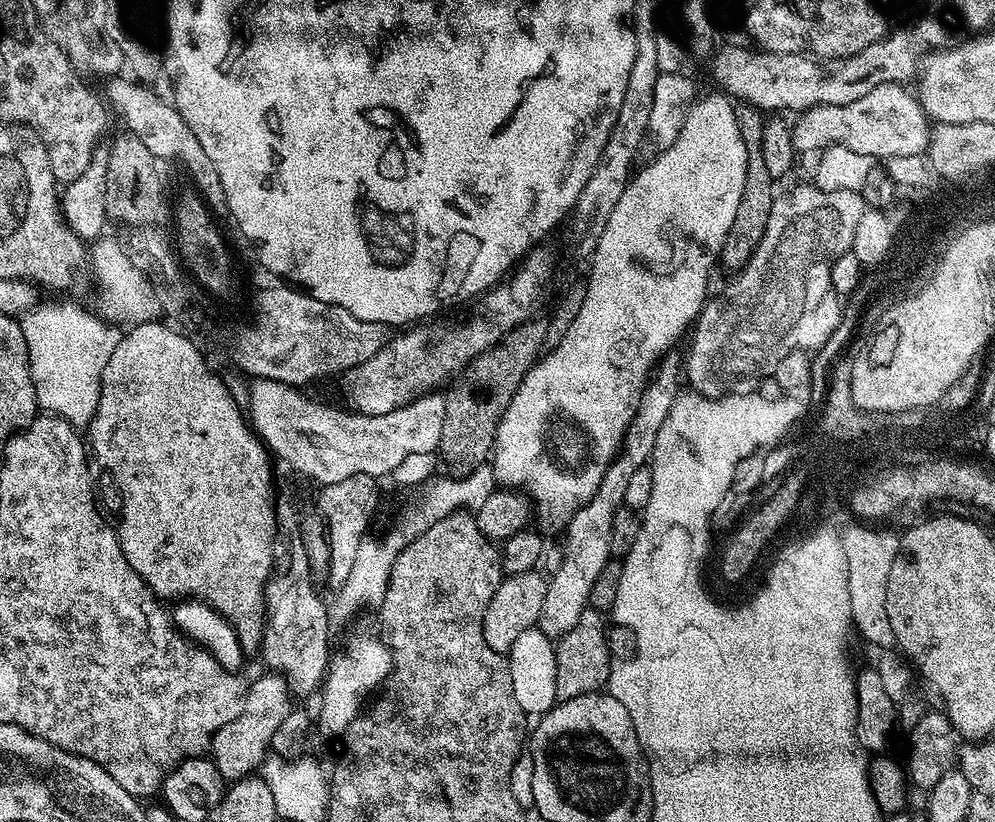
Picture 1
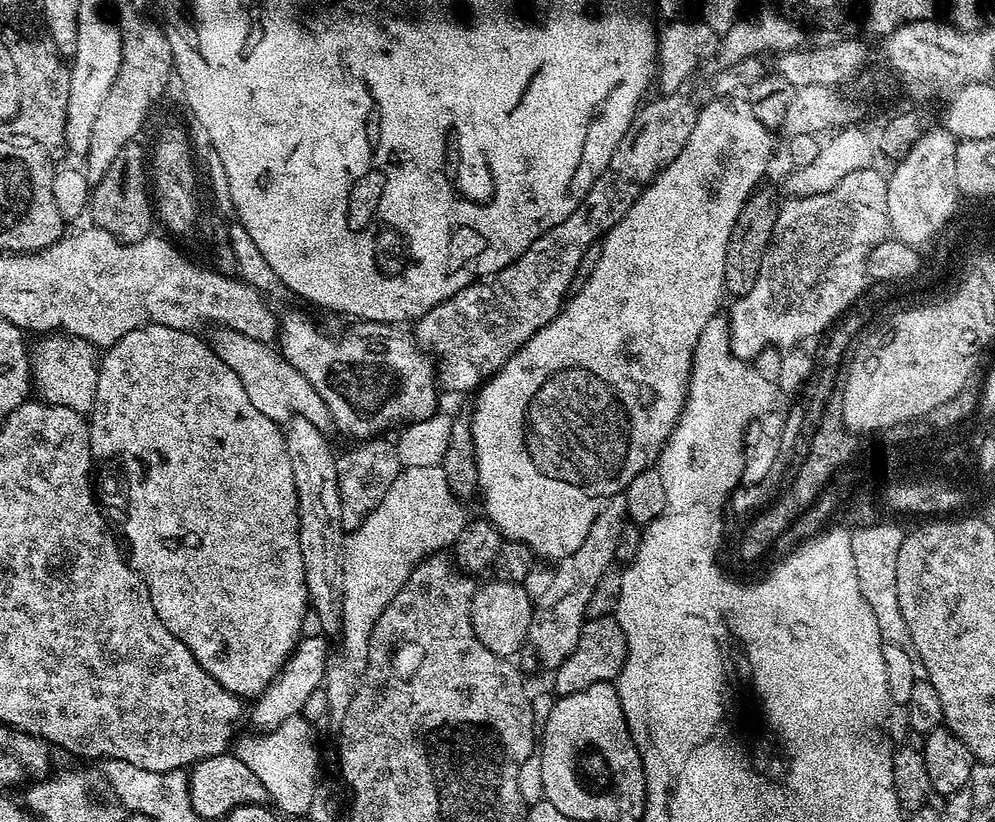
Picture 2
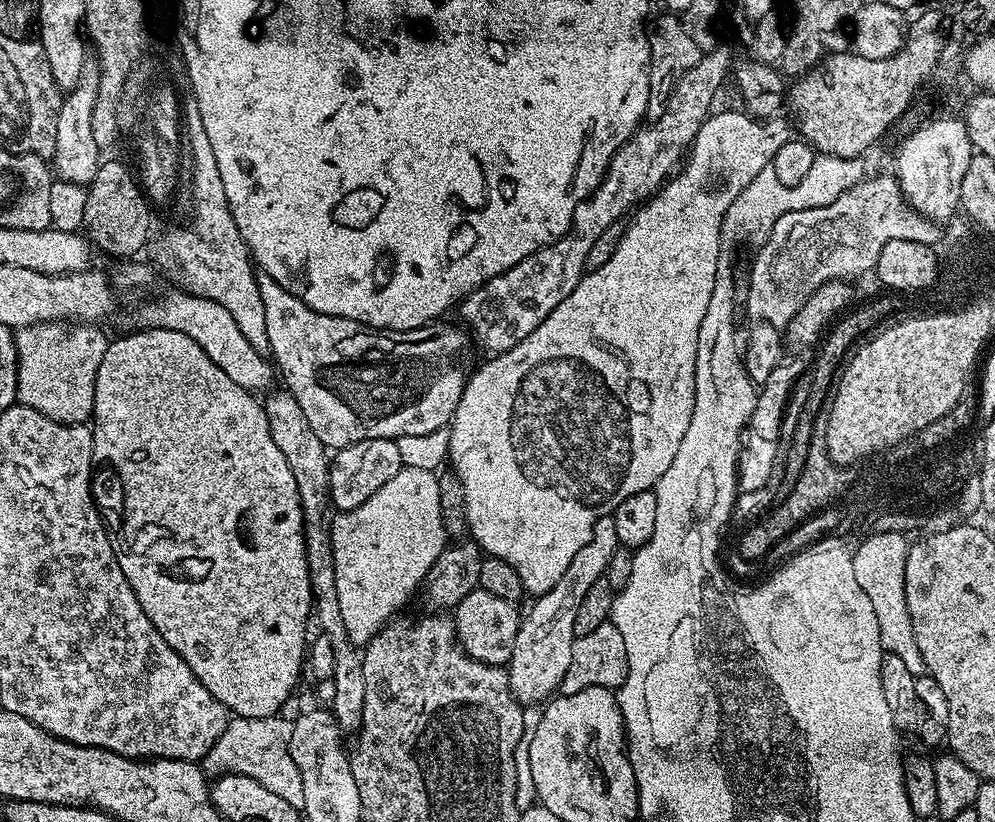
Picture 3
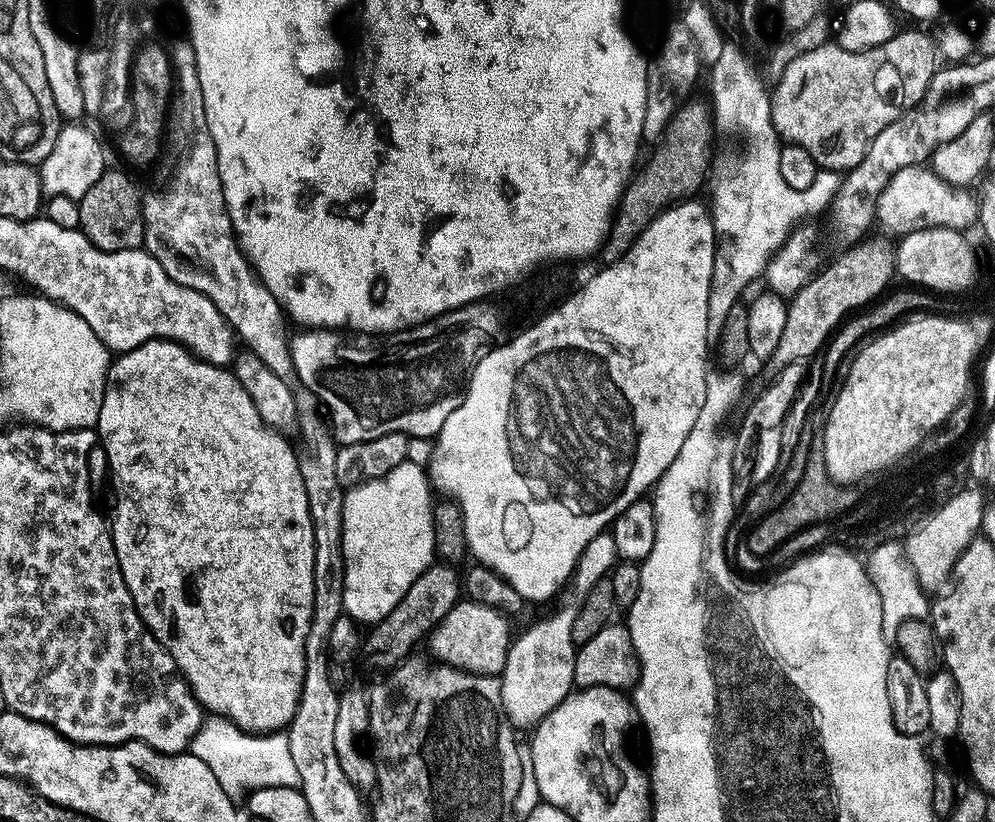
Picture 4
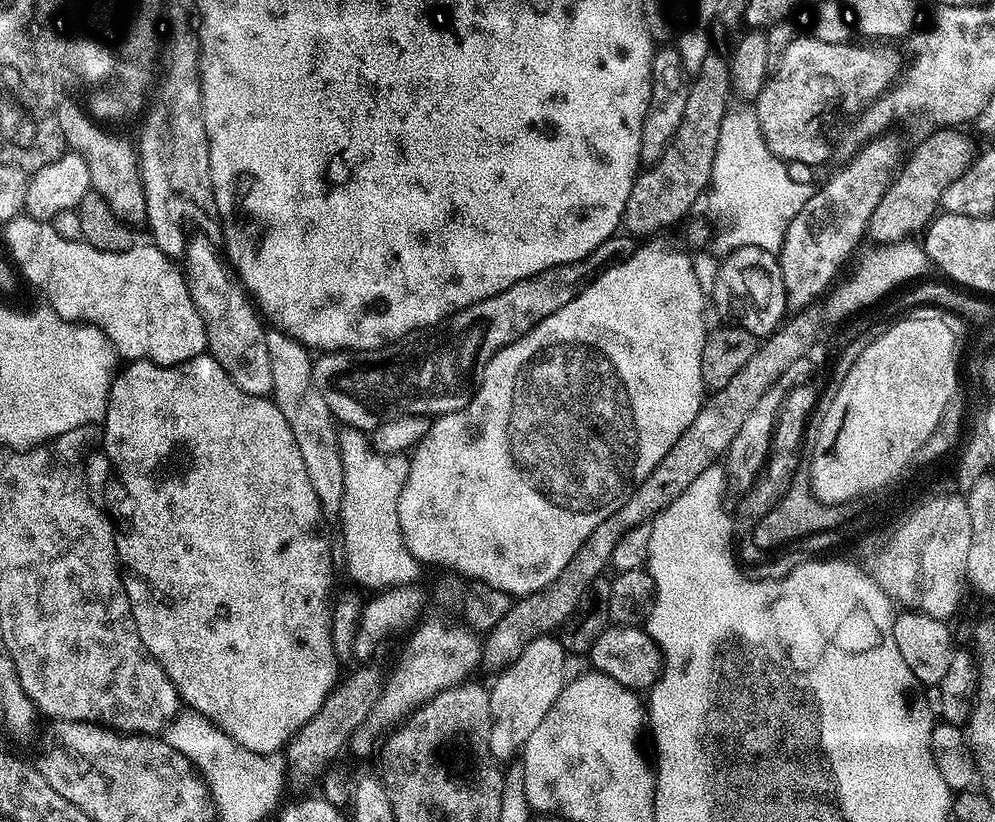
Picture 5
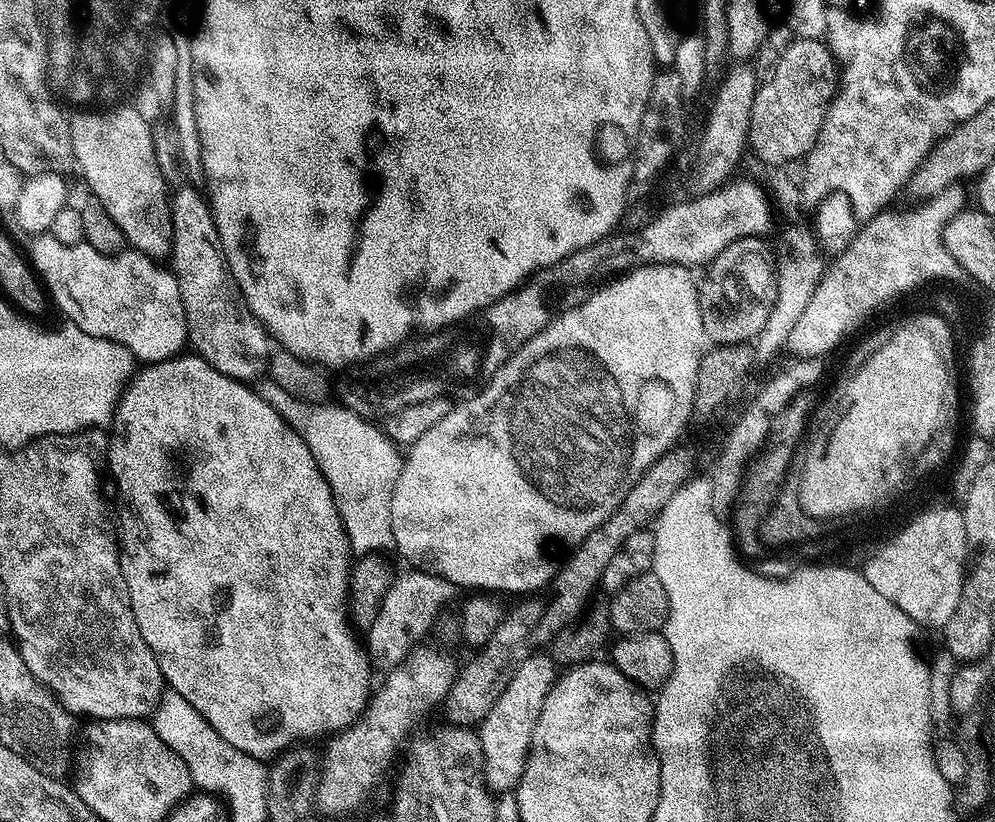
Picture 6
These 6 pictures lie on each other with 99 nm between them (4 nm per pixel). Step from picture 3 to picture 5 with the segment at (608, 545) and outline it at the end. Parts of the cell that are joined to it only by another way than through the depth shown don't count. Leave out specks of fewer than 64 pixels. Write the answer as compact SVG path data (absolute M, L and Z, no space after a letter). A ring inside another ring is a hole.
M555 635L543 636L530 642L530 646L526 646L526 650L518 654L514 663L503 669L497 675L500 677L490 684L491 746L492 752L498 758L512 756L515 752L517 755L530 738L530 734L534 734L538 722L542 722L542 718L546 718L546 714L554 706L566 683L564 656L566 657L566 649Z

